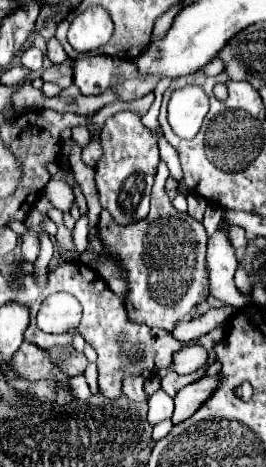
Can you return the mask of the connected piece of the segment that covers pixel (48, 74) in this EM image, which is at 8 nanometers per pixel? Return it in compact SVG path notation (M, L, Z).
M66 62L64 64L60 64L60 66L50 66L50 68L46 68L44 72L42 72L42 80L44 82L54 82L54 84L58 84L60 88L66 88L66 86L70 86L72 84L72 66L68 66Z

